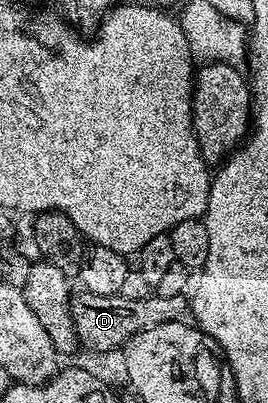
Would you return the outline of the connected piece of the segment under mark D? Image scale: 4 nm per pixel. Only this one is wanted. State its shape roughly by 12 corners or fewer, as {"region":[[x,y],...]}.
{"region":[[183,294],[71,296],[79,346],[121,350],[188,313]]}

